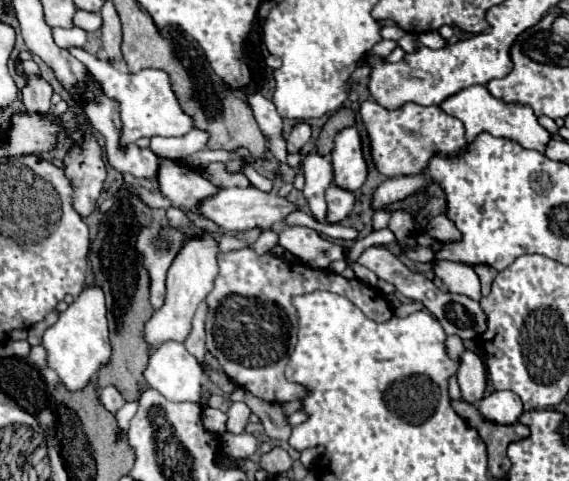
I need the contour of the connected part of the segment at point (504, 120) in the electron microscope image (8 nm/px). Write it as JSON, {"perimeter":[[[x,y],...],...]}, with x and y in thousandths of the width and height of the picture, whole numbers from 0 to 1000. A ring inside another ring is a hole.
{"perimeter":[[[828,179],[817,183],[814,191],[803,191],[800,200],[789,200],[786,208],[779,208],[779,216],[772,216],[779,233],[786,233],[789,241],[807,245],[817,258],[821,270],[821,295],[835,291],[835,283],[842,283],[842,274],[859,274],[866,283],[884,283],[884,287],[898,287],[905,295],[912,295],[919,308],[930,312],[944,312],[944,316],[958,316],[968,283],[965,274],[944,254],[940,237],[933,233],[930,220],[919,216],[891,216],[884,208],[866,204],[856,191],[856,179]]]}

